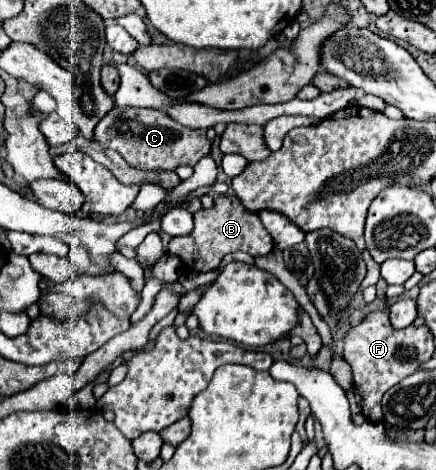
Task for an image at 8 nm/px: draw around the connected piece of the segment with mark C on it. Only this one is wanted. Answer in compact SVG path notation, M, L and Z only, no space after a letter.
M113 108L95 128L95 142L117 150L127 164L139 170L175 170L181 164L195 166L209 150L207 130L183 128L171 116L153 108Z

